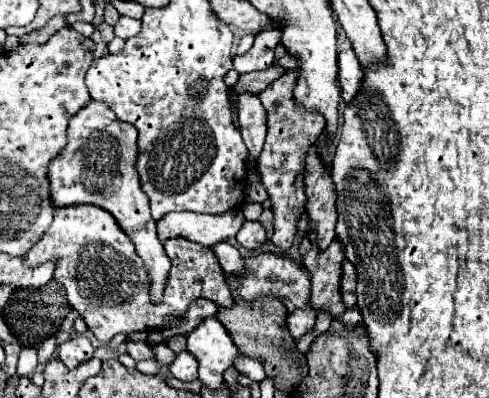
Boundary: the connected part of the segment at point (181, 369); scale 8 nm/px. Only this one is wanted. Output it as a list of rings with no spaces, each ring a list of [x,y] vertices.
[[[183,350],[175,358],[175,362],[171,364],[171,374],[175,378],[179,378],[179,380],[197,380],[199,378],[199,362],[197,362],[197,358],[191,352]]]

